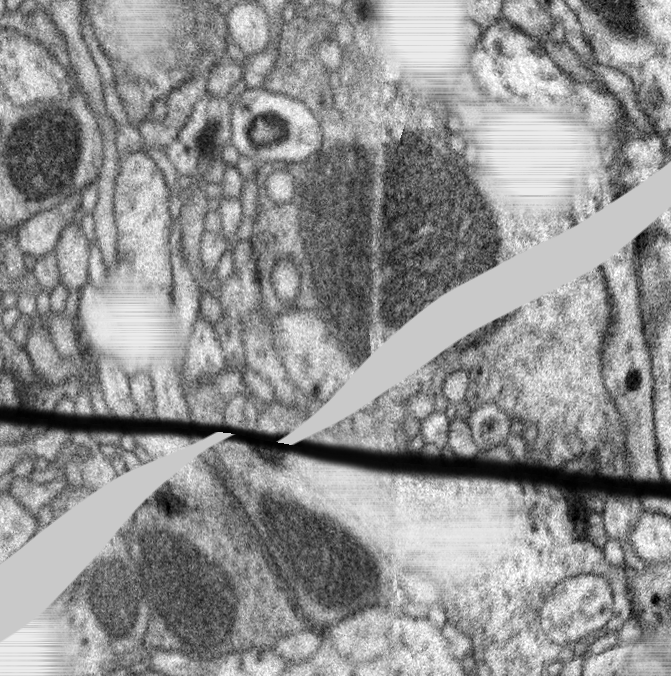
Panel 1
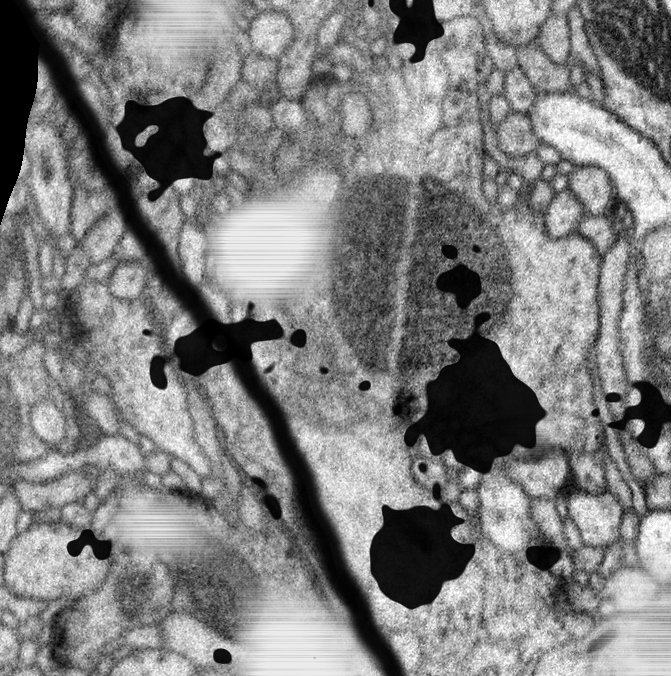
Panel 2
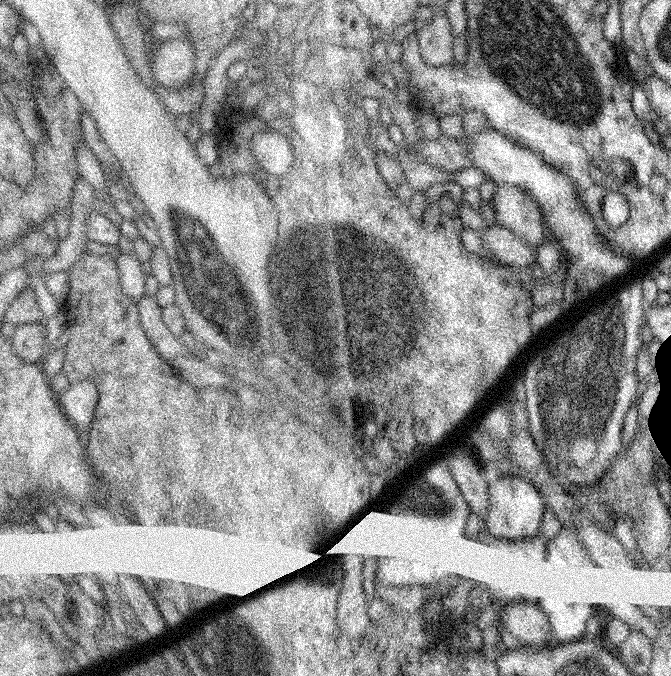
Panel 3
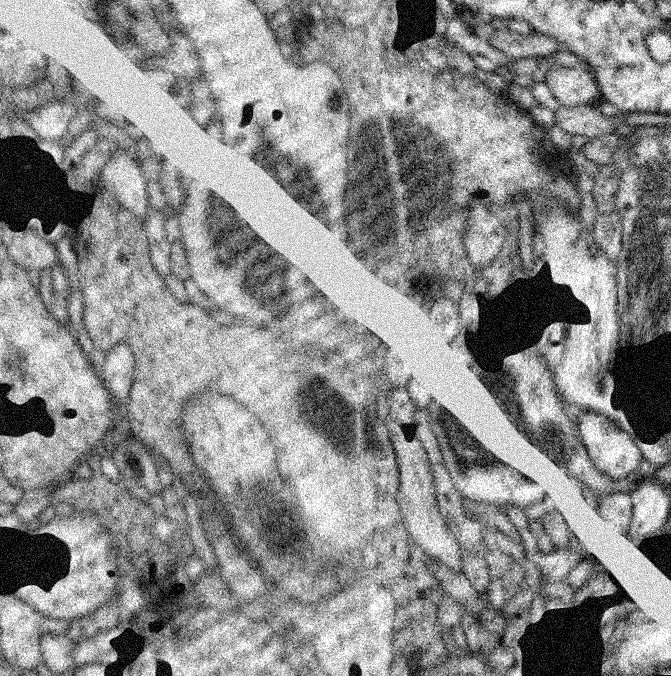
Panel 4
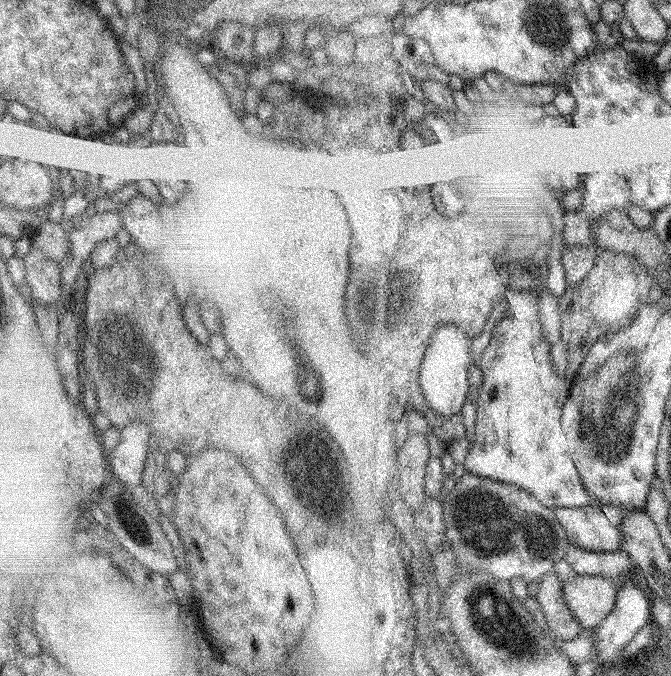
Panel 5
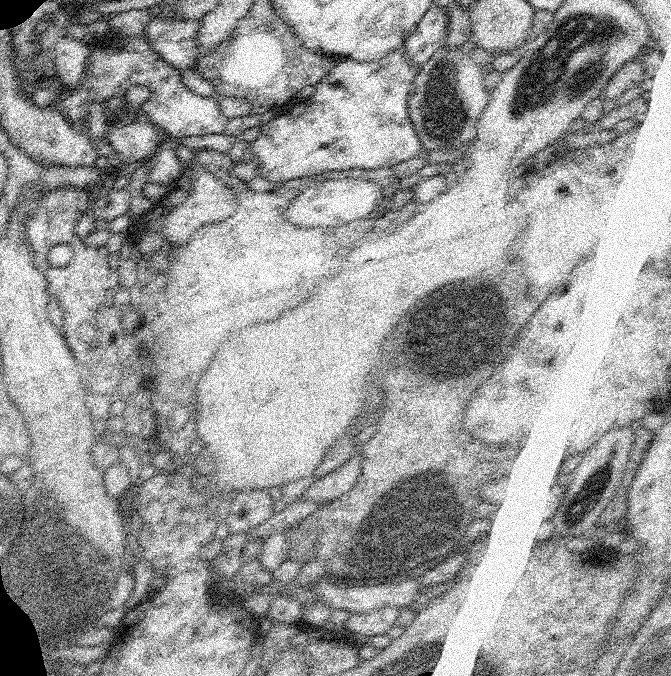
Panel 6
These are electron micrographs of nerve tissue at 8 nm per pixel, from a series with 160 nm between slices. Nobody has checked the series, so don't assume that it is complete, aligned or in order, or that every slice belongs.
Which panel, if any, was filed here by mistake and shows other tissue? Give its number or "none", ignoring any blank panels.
none

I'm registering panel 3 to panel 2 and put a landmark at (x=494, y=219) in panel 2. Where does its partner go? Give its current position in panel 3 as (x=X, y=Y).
(x=413, y=249)

